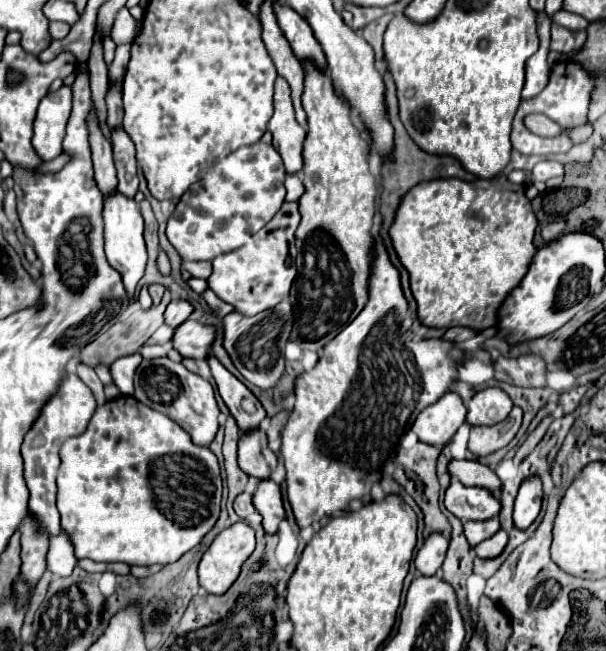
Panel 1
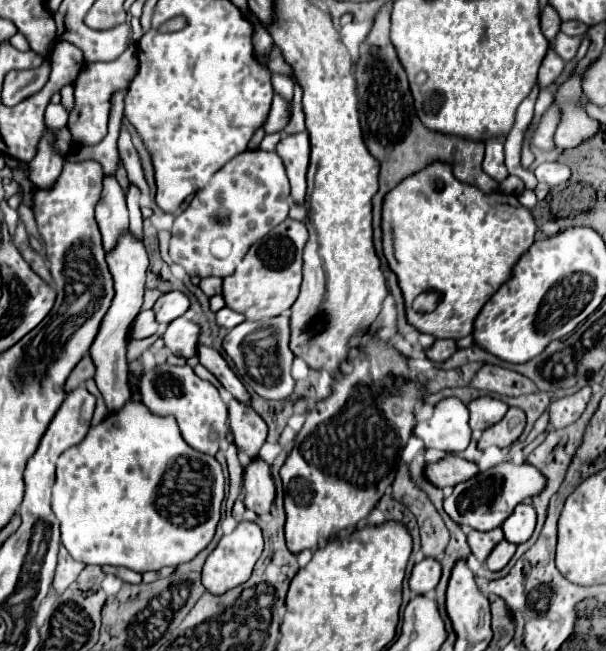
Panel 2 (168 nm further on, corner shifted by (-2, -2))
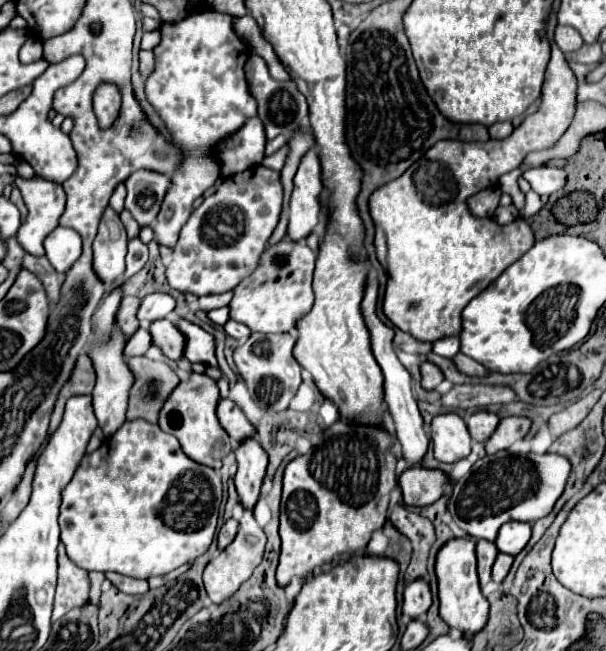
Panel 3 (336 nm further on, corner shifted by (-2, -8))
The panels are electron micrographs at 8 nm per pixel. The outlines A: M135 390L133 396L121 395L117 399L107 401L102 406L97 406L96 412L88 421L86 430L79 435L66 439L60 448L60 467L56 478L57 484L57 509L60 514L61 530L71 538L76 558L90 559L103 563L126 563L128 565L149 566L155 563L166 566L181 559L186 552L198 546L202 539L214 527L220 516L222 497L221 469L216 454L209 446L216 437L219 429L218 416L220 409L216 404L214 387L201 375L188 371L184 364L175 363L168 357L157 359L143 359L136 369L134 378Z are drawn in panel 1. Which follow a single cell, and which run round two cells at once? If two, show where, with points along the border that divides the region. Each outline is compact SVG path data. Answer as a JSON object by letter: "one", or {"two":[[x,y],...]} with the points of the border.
{"A":{"two":[[132,396],[141,403],[167,413],[188,434],[193,442],[208,447]]}}

